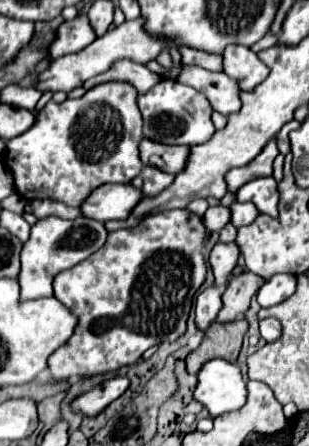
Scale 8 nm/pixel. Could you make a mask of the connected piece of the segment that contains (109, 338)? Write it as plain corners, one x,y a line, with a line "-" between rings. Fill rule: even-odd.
167,209
155,215
147,215
133,229
111,231
105,245
89,255
81,265
61,271
55,281
55,297
65,307
75,311
79,325
65,345
61,345
49,357
49,371
55,379
75,379
81,375
107,375
121,367
137,363
137,359
153,345
163,341
175,341
185,333
185,323
191,311
191,301
197,289
205,281
205,225
199,215
187,209
-
123,241
123,247
117,243

